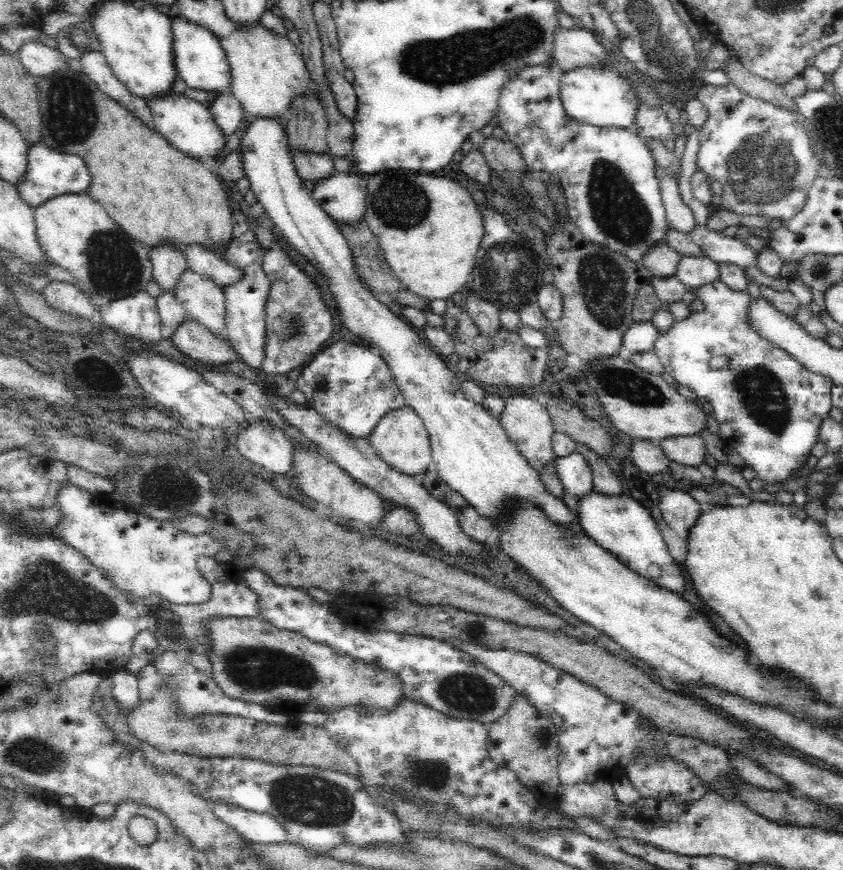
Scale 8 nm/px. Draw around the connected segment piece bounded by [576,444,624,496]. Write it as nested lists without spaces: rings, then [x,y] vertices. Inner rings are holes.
[[[578,444],[576,448],[578,454],[584,456],[584,460],[588,462],[588,466],[592,468],[592,478],[594,478],[594,492],[598,494],[606,494],[606,496],[620,496],[624,494],[624,488],[622,488],[622,482],[620,478],[608,468],[606,464],[606,458],[590,452],[586,446]]]

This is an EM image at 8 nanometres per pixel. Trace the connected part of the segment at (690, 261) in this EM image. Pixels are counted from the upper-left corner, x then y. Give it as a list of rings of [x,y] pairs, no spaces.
[[[680,256],[680,262],[676,266],[676,276],[688,288],[698,290],[698,288],[720,278],[718,262],[714,262],[710,258],[684,258],[684,256]]]

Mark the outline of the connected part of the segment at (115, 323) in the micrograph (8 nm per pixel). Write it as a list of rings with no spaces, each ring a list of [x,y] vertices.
[[[146,290],[122,300],[112,300],[98,310],[104,326],[122,332],[128,338],[136,338],[146,344],[162,340],[160,312],[156,300]]]

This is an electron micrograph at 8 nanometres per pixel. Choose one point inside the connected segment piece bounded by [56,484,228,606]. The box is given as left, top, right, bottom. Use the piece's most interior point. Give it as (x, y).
(143, 557)

